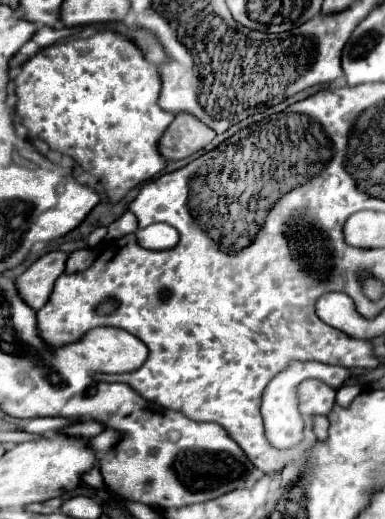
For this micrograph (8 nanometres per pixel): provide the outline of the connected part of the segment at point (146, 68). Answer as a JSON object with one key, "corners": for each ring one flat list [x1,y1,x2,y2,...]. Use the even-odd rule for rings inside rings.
{"corners":[[106,29,106,32,98,32,88,40,82,38,82,40,54,44,40,50,36,56,32,56,22,66,22,74,16,78,16,94,18,94,16,114,22,118,22,124,28,128,30,136,44,138,56,150,76,156,74,152,76,146,88,148,86,152,94,156,86,160,76,156,76,160,78,164,94,172,104,182,104,190,114,202,122,198,128,188,152,178,166,166,166,160,158,152,158,140,162,132,170,126,174,116,162,112,162,108,158,106,160,90,162,90,162,82,160,82,158,66,144,58,142,50,136,46,134,40,130,40,124,34],[102,138,104,142,108,142,110,150,102,150,104,154,98,154,100,150,94,150,96,148,94,142]]}

